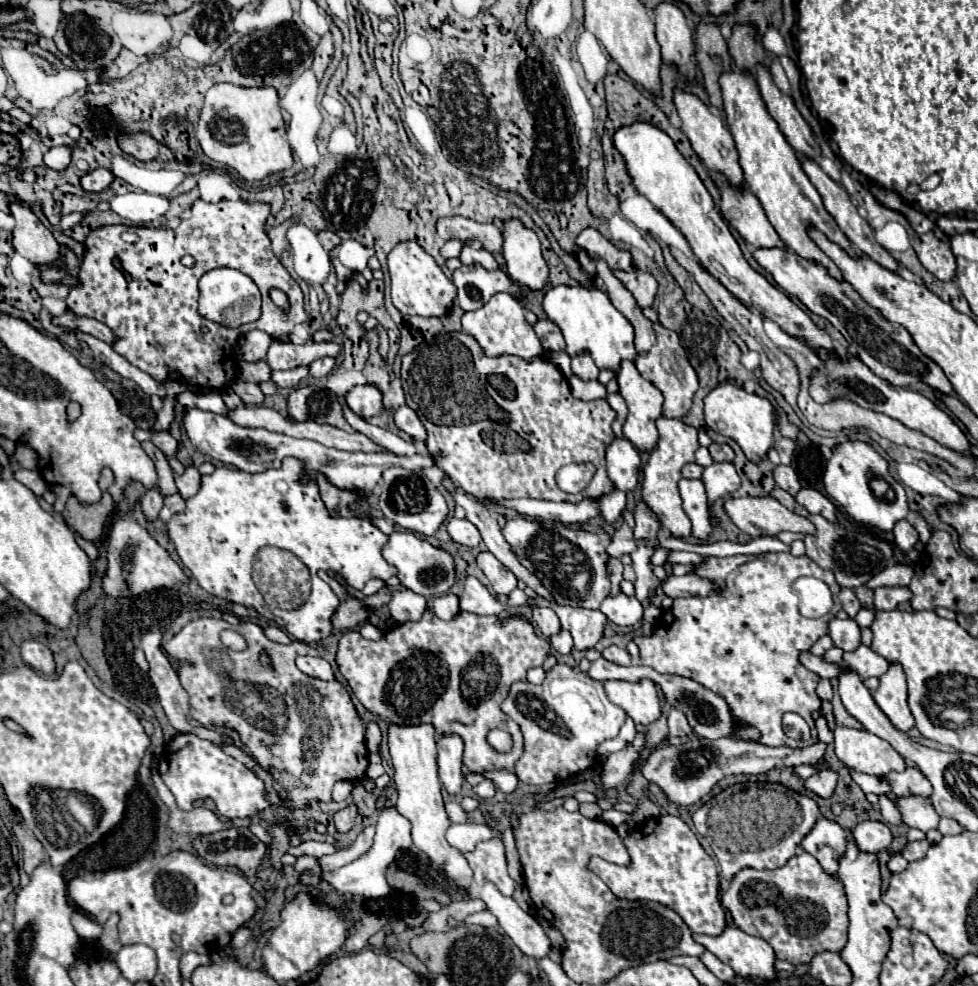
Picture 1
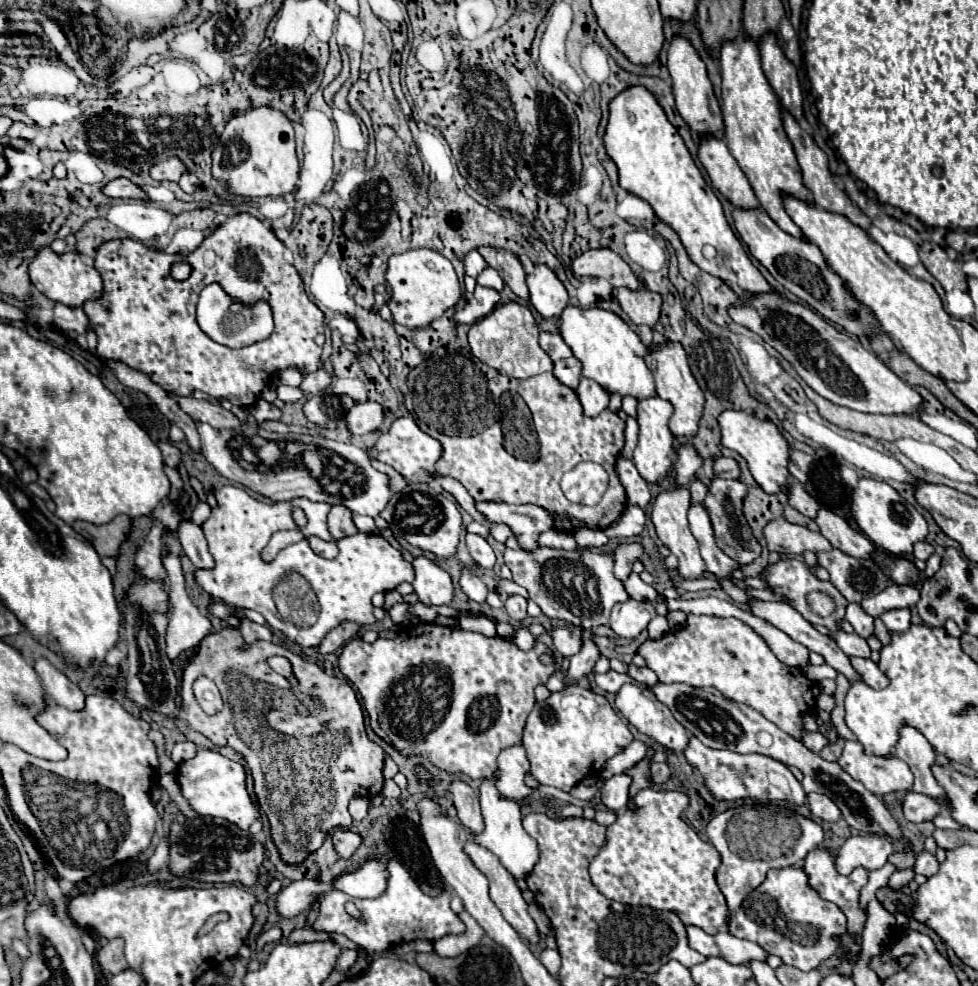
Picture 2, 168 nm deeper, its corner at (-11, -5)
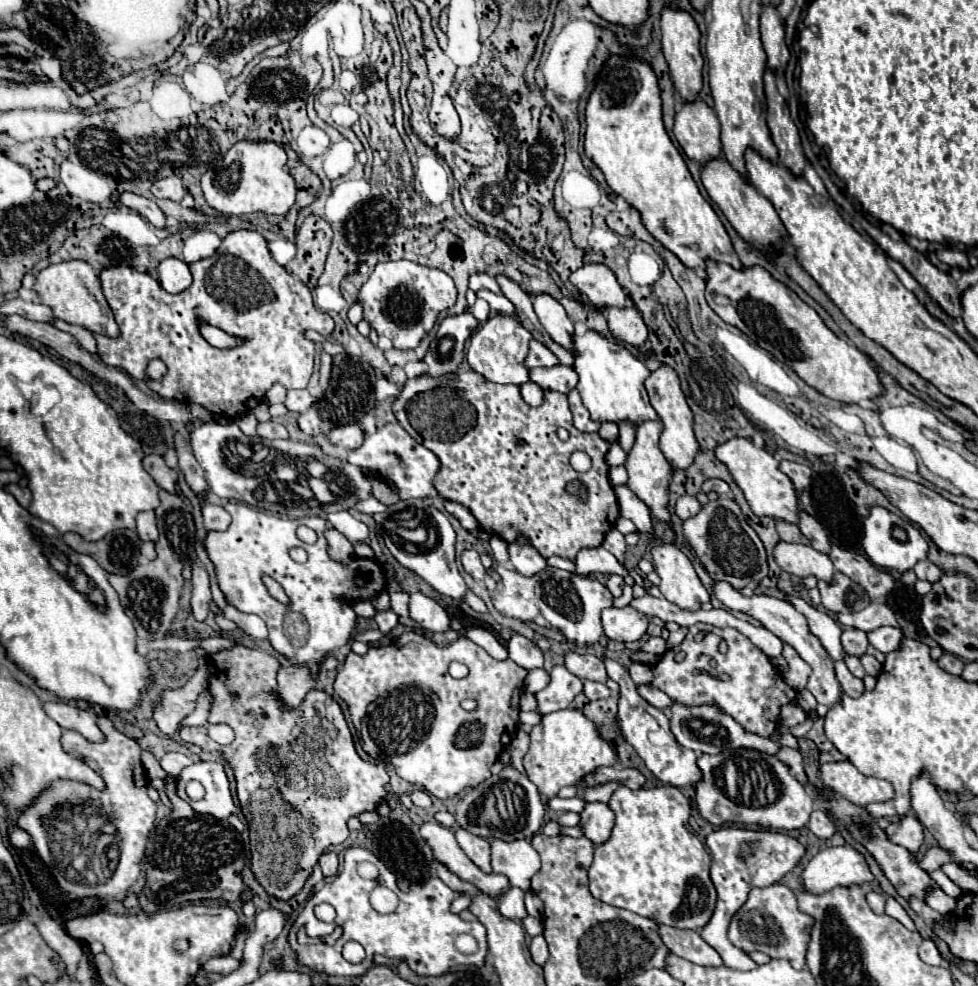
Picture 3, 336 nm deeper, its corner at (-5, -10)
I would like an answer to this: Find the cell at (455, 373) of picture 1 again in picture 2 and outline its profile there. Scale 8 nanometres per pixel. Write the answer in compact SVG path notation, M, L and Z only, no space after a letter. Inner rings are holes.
M463 348L443 358L423 360L409 372L407 386L411 412L419 428L443 446L443 454L437 460L437 474L459 480L475 502L537 504L555 516L553 526L561 532L577 532L581 528L605 530L627 508L625 488L615 472L615 462L625 444L625 422L609 410L603 410L601 416L587 418L577 394L559 384L551 372L527 380L499 376L499 372L487 368L487 364L475 360ZM525 406L531 414L527 422L533 424L539 440L537 456L533 448L523 448ZM507 436L509 446L503 446L503 438ZM583 460L597 462L609 472L609 488L601 502L591 508L569 502L559 486L567 468Z

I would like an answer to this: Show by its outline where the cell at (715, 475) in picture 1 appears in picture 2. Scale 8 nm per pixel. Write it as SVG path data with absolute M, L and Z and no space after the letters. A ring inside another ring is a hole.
M715 478L709 486L709 492L703 500L703 506L707 508L711 526L713 526L713 536L717 546L731 556L739 566L747 566L751 564L755 558L761 556L761 544L757 542L757 538L753 536L745 516L743 516L743 498L747 494L747 486L739 480L719 480Z

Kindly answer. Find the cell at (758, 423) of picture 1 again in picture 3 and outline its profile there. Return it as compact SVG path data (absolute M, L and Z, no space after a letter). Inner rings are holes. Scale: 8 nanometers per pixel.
M731 437L715 449L715 455L729 467L735 483L745 493L745 499L749 501L755 515L767 515L773 519L797 523L797 491L791 479L781 473L779 461L773 457L773 453L769 453L765 447L757 447L747 437Z

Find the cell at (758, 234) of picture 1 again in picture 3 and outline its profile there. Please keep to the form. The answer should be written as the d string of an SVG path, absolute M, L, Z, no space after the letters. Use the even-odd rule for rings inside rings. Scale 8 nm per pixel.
M705 101L683 103L675 115L675 137L685 155L697 165L721 153L719 119Z

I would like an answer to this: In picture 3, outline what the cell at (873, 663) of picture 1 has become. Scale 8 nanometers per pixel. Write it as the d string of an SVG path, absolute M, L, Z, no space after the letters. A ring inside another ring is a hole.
M837 661L835 663L835 673L837 673L837 679L841 683L841 689L843 693L851 695L851 697L861 697L861 693L865 693L865 685L863 685L863 679L855 677L847 665L843 661Z

